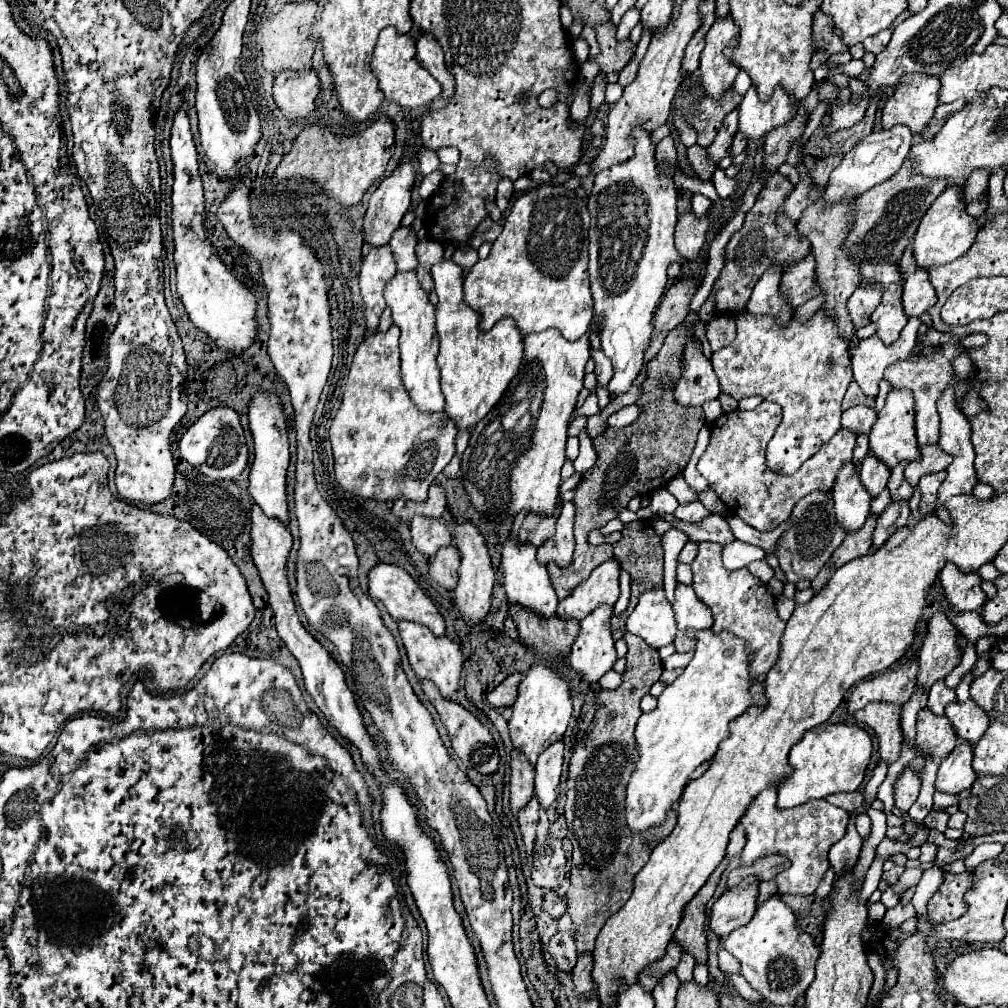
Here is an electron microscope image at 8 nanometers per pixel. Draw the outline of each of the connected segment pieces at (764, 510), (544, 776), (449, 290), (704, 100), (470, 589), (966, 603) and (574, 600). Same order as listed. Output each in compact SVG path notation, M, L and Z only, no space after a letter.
M762 402L752 412L732 410L724 412L712 428L710 444L702 458L698 460L698 472L708 480L710 488L718 494L726 506L740 516L746 524L756 530L772 530L782 524L794 504L814 490L830 490L836 480L836 472L848 460L852 460L852 450L856 446L856 434L840 428L832 440L820 446L816 456L806 460L806 464L796 474L776 474L766 466L766 444L772 432L780 424L780 406L772 402Z
M558 740L550 744L536 762L536 798L540 800L542 808L548 808L552 802L556 802L556 788L560 784L562 774L562 762L564 762L564 742Z
M442 260L432 266L432 276L436 282L436 294L438 294L438 304L436 304L436 330L440 338L440 354L438 354L438 368L440 368L440 386L442 394L446 398L446 414L456 420L460 430L476 426L490 410L492 406L504 396L512 376L520 370L524 350L522 350L522 336L520 330L516 328L514 320L498 320L490 332L480 332L480 314L474 312L468 304L464 304L462 296L462 266L458 266L454 260Z
M699 81L694 88L696 91L686 91L674 101L678 107L685 110L686 120L698 132L698 144L706 148L716 138L724 116L740 104L742 96L734 88L728 88L728 92L724 92L724 98L712 100Z
M454 518L454 544L460 550L462 562L458 572L458 586L454 590L456 594L456 608L466 620L482 620L490 610L490 598L492 598L492 586L494 586L494 570L490 564L488 548L484 544L484 536L478 532L478 528L466 520L466 518Z
M948 562L938 576L944 594L956 612L978 610L986 602L982 578L978 572L960 572L956 564Z
M606 560L592 570L590 578L578 584L568 598L560 600L558 614L564 618L584 620L600 604L616 604L620 596L620 562Z

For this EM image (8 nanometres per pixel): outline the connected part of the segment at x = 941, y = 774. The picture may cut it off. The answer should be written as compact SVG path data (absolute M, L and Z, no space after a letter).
M958 742L958 746L942 760L938 768L936 788L948 794L958 794L970 788L976 780L976 772L972 768L972 744Z

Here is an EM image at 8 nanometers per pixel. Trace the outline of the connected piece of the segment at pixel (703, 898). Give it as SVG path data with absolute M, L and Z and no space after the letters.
M728 856L720 862L720 866L712 872L712 876L708 878L708 882L698 890L698 894L684 906L682 912L682 920L678 924L678 930L674 932L674 940L680 942L682 950L690 952L696 962L700 962L700 958L708 958L708 940L706 940L706 904L712 898L718 880L722 876L722 872L728 866Z

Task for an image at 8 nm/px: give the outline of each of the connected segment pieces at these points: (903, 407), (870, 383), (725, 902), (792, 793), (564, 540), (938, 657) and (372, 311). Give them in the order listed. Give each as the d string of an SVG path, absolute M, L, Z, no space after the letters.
M892 388L888 392L884 408L878 412L878 420L870 432L870 452L880 458L888 468L894 468L898 462L908 460L914 462L920 458L920 448L916 442L916 426L914 426L914 396L908 390Z
M910 318L896 344L884 344L876 334L868 340L860 340L852 346L852 368L854 368L854 380L865 395L875 398L879 392L879 383L882 380L884 370L902 360L908 358L914 344L918 326L922 322L918 318Z
M750 876L738 888L724 892L716 900L710 918L712 930L720 938L726 938L732 930L740 928L742 924L748 924L748 920L754 916L756 900L758 900L758 878Z
M824 722L818 728L808 730L804 734L802 742L792 746L792 750L790 750L788 764L792 766L792 774L786 776L780 782L778 808L792 808L792 806L804 804L804 802L808 802L812 798L826 798L826 796L836 794L836 792L854 792L854 790L858 790L858 786L864 780L864 774L866 774L866 768L870 764L870 758L872 758L870 734L864 728L856 726L856 724L830 724L830 722Z
M564 502L560 518L556 522L556 532L554 536L550 536L540 548L538 548L538 560L548 564L548 562L556 562L558 566L566 566L568 560L572 560L572 552L574 552L574 514L576 514L576 506L574 502Z
M934 612L928 620L928 636L920 650L918 686L930 688L960 664L960 648L956 648L956 628L944 612Z
M388 244L380 248L370 248L362 260L360 270L360 290L366 304L364 316L370 332L378 330L378 318L386 308L384 302L384 286L396 274L396 260Z

